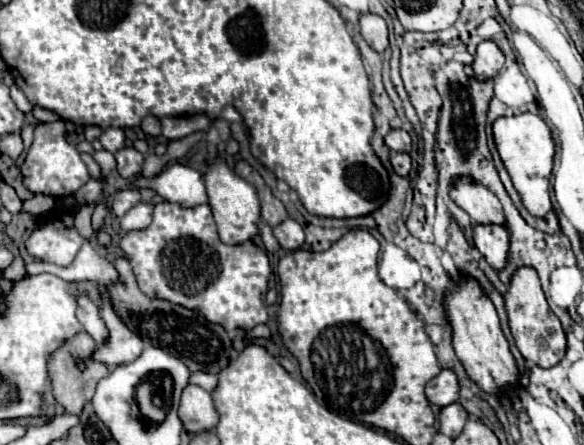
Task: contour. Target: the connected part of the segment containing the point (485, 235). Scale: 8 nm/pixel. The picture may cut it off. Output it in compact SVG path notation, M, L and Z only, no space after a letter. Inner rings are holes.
M474 224L474 244L494 270L502 270L508 252L508 232L500 224Z

